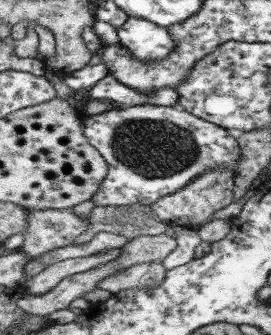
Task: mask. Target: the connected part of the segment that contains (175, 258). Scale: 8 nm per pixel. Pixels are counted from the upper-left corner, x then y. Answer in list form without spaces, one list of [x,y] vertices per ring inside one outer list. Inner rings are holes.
[[[172,225],[171,229],[176,233],[177,246],[162,260],[162,264],[167,270],[180,267],[195,258],[194,251],[198,244],[202,243],[200,227]]]

